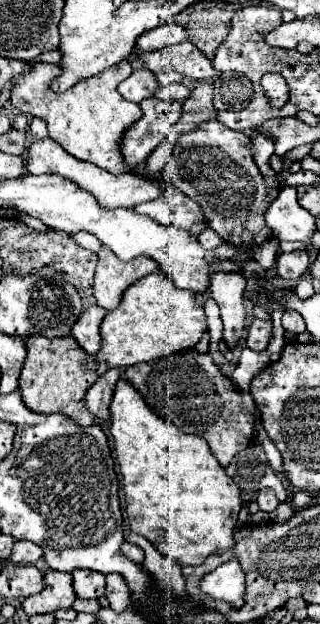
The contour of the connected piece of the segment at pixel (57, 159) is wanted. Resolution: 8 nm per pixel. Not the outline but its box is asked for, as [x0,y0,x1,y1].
[28,138,160,208]

